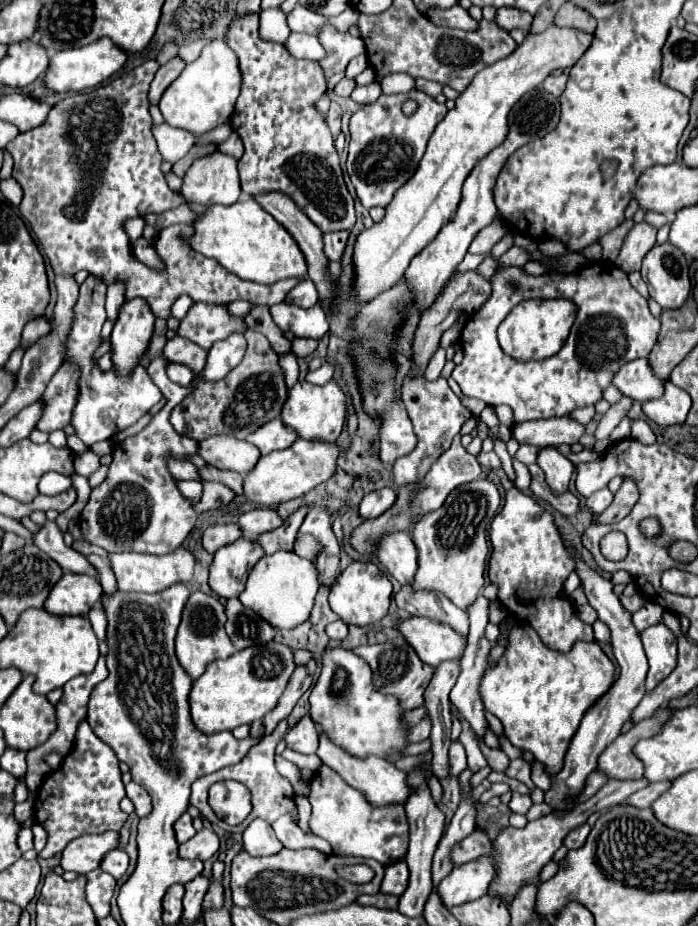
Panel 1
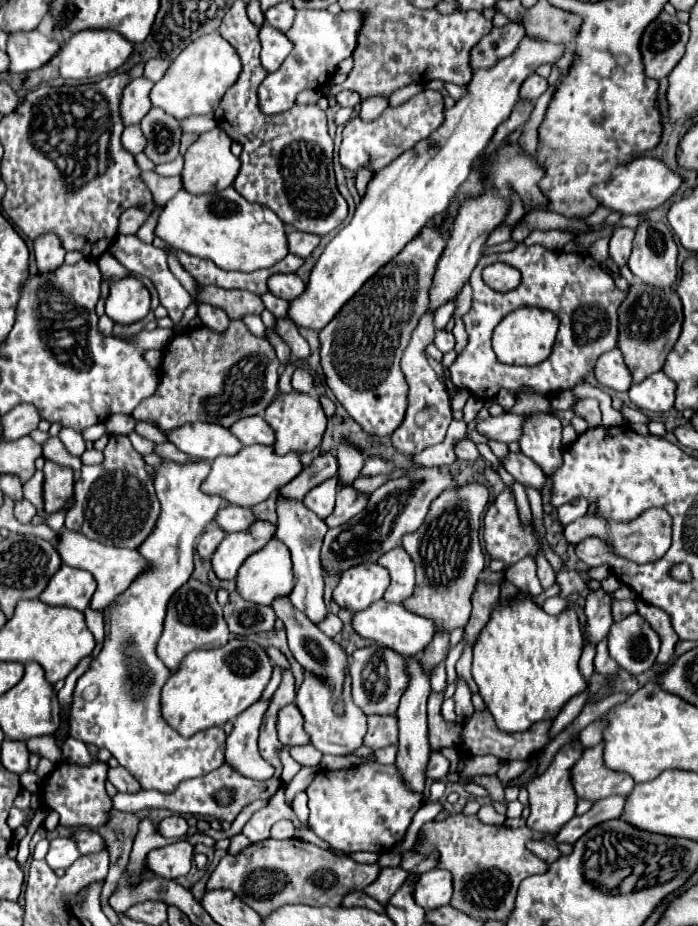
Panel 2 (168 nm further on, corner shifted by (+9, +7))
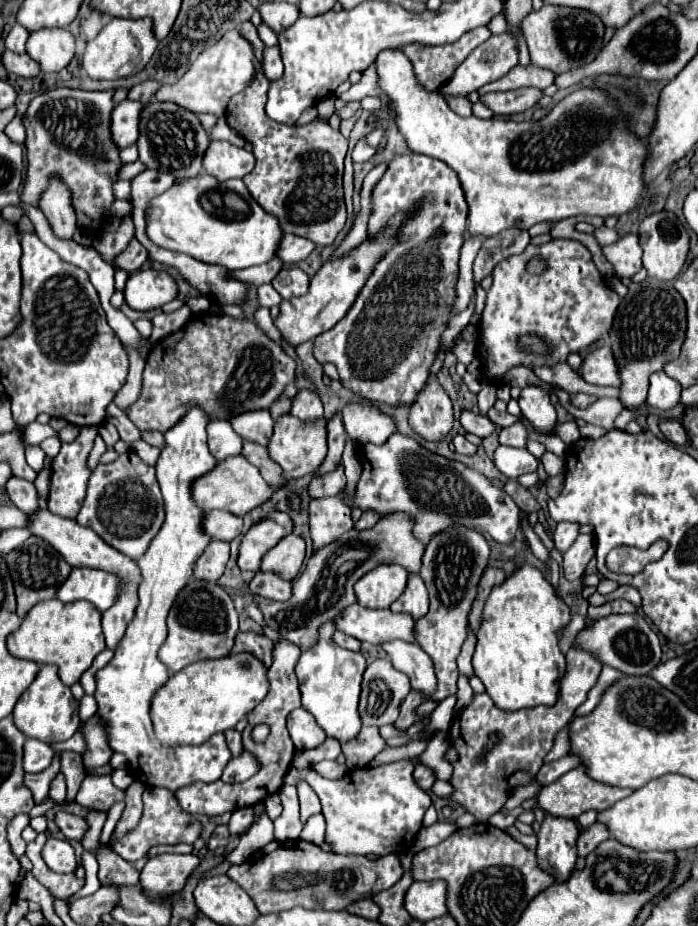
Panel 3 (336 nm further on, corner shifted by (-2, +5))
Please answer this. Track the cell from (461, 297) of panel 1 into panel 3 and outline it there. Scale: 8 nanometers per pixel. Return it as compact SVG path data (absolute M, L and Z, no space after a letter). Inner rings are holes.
M385 49L375 59L379 71L379 85L393 99L393 109L397 111L395 125L399 133L407 139L413 153L421 153L447 163L461 181L465 199L469 203L469 227L471 235L493 237L499 231L517 227L529 229L543 221L561 221L575 215L625 215L639 209L645 199L653 201L651 191L645 187L645 161L647 147L635 135L625 129L627 115L619 111L613 101L595 89L579 89L567 95L561 103L553 107L541 121L505 121L505 119L461 119L455 115L445 99L437 93L425 91L417 85L411 61L399 49Z

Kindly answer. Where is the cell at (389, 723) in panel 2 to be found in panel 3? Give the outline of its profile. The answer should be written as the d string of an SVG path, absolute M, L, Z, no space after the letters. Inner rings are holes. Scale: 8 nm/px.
M363 727L355 743L345 743L341 747L347 757L347 767L355 769L365 767L377 753L381 753L387 747L387 741L379 735L379 727Z

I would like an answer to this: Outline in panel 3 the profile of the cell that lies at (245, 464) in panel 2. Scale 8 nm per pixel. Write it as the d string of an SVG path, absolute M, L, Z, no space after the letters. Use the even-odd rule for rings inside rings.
M235 455L231 459L219 461L219 467L215 467L215 471L211 471L211 475L203 475L203 479L195 481L195 487L193 487L195 503L199 503L199 507L203 507L205 511L223 509L223 511L231 511L233 515L239 515L239 517L243 517L251 509L269 501L271 495L273 495L273 489L269 485L265 485L265 479L261 477L259 469L253 463L249 463L247 459L243 459L243 455Z

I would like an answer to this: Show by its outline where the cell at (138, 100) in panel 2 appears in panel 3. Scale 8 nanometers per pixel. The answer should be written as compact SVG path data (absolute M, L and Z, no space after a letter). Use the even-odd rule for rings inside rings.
M125 99L115 107L115 115L111 119L111 133L115 135L115 143L119 149L133 145L139 137L139 115L147 107L147 103L139 103L133 99Z

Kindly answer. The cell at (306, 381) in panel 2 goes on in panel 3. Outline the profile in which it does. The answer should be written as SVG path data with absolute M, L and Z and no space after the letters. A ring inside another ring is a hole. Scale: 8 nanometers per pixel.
M301 389L297 393L297 397L293 399L293 407L291 407L291 415L307 421L307 419L317 419L323 417L323 403L319 399L317 393L309 391L309 389Z

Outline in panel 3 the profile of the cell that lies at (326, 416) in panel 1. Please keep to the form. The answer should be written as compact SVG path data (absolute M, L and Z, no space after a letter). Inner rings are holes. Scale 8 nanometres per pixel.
M291 413L281 415L275 421L275 431L273 431L273 437L269 439L267 449L269 449L271 459L275 459L279 465L283 465L283 475L287 475L287 479L295 479L305 473L313 473L315 469L319 469L319 465L323 463L323 459L327 455L327 419L301 421L301 419L293 417Z

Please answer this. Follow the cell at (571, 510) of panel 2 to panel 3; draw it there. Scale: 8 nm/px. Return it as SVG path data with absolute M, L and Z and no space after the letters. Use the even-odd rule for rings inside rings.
M563 521L563 523L557 525L555 535L553 535L553 541L555 541L555 547L557 547L561 553L565 553L565 551L571 547L571 543L577 539L579 527L581 527L579 523L569 523L569 521Z

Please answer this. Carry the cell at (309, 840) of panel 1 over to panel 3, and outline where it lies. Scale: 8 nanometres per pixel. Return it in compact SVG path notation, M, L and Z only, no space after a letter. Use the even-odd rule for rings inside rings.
M284 785L278 792L283 806L283 815L275 821L275 839L299 839L301 835L300 805L297 789Z

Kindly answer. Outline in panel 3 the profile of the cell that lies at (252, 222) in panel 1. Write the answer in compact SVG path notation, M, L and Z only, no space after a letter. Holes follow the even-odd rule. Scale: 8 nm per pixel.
M197 175L175 183L151 201L147 209L147 235L159 247L191 255L203 263L245 269L275 259L283 231L279 219L263 211L241 179L219 183L211 175Z

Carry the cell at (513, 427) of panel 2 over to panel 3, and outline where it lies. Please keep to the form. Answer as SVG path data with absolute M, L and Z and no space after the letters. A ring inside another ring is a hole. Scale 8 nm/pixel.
M471 411L461 413L461 425L465 427L467 433L475 433L479 437L489 437L499 425L495 425L489 417L485 415L475 415Z

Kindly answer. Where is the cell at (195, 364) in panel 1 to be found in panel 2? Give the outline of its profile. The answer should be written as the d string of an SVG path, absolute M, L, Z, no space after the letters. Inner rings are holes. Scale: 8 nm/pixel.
M230 321L224 333L216 333L206 325L198 325L194 329L190 327L174 335L162 349L162 365L158 369L156 393L146 397L132 411L132 417L136 421L154 423L164 435L192 421L206 421L206 423L218 423L222 427L232 427L242 417L264 415L264 409L278 395L278 379L280 379L278 371L280 371L280 361L276 357L274 347L266 339L252 335L242 321Z

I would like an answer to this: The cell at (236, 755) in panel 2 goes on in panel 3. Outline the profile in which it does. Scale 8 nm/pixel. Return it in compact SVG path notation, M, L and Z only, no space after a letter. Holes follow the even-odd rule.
M243 749L241 755L233 757L227 763L221 779L225 783L241 783L241 781L247 781L249 777L253 777L259 771L259 767L261 767L261 761L255 759L255 755L251 751Z

